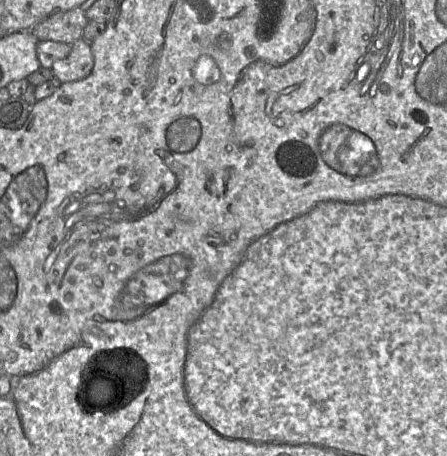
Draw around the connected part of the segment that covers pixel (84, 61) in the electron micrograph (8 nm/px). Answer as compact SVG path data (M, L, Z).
M79 38L71 45L71 52L66 58L56 60L53 63L51 70L53 75L58 78L61 83L81 80L91 73L94 64L91 44L92 43L87 43L84 39Z

